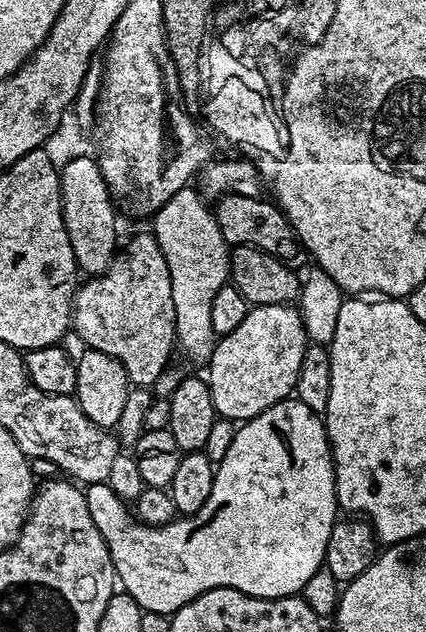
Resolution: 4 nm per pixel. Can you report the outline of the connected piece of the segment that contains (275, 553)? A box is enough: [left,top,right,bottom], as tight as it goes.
[84,399,340,615]

